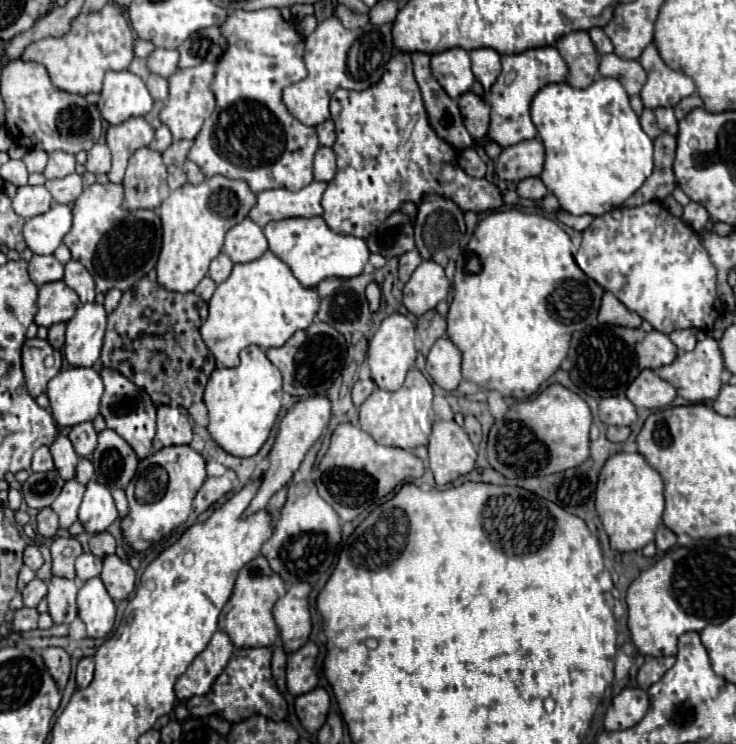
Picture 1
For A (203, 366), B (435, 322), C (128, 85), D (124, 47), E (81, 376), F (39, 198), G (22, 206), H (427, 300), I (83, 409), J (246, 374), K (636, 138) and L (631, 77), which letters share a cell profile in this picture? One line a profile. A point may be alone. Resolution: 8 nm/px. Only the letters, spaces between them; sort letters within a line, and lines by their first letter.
A
B
C
D
E I
F G
H
J
K
L

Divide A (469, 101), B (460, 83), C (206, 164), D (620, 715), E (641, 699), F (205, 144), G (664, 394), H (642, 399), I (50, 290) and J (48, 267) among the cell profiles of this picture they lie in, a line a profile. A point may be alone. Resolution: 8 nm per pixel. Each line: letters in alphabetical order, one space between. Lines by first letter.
A
B
C F
D E
G H
I
J

